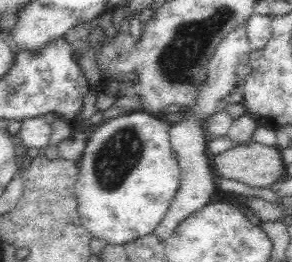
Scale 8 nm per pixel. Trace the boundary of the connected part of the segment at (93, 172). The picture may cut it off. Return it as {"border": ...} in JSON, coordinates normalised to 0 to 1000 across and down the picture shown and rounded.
{"border":[[[462,420],[356,454],[336,481],[305,492],[295,561],[267,611],[267,679],[257,744],[277,855],[322,908],[387,935],[421,935],[473,905],[524,893],[568,828],[586,767],[613,721],[613,611],[579,538],[579,473],[551,443]]]}

